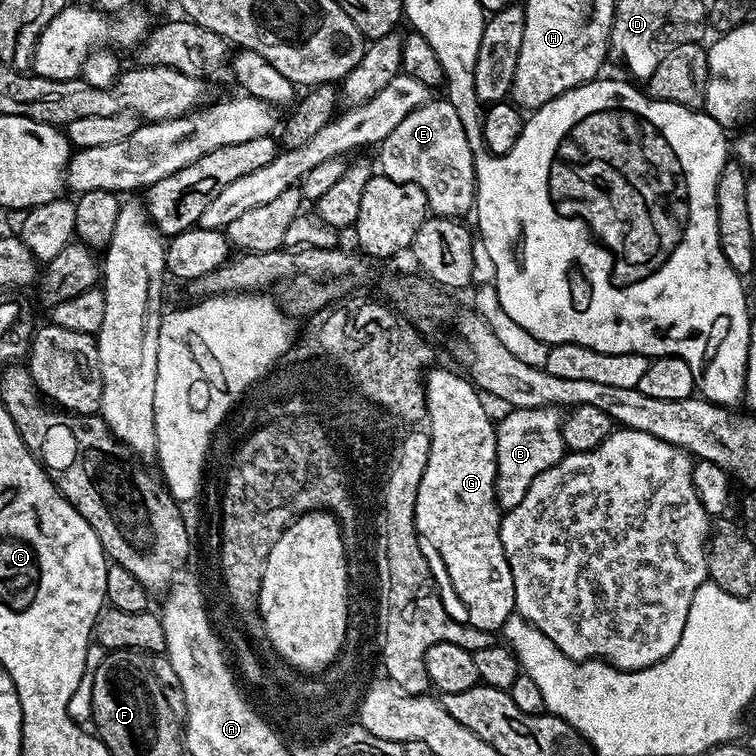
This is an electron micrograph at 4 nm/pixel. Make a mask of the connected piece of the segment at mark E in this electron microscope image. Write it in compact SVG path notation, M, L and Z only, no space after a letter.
M446 98L431 99L418 110L411 111L379 145L378 152L380 152L378 168L381 175L392 181L414 182L421 186L427 195L428 209L433 215L457 219L465 217L466 212L473 211L476 194L476 164L473 162L472 152L460 119Z

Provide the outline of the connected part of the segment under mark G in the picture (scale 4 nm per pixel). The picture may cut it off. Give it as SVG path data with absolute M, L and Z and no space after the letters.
M436 366L424 380L430 452L421 485L418 486L416 530L419 539L440 555L444 572L452 583L452 592L464 607L466 624L496 634L503 629L506 621L513 619L516 612L514 574L510 574L510 562L506 558L506 550L502 550L500 537L502 508L496 505L496 424L476 385L471 379L461 376L448 368Z

